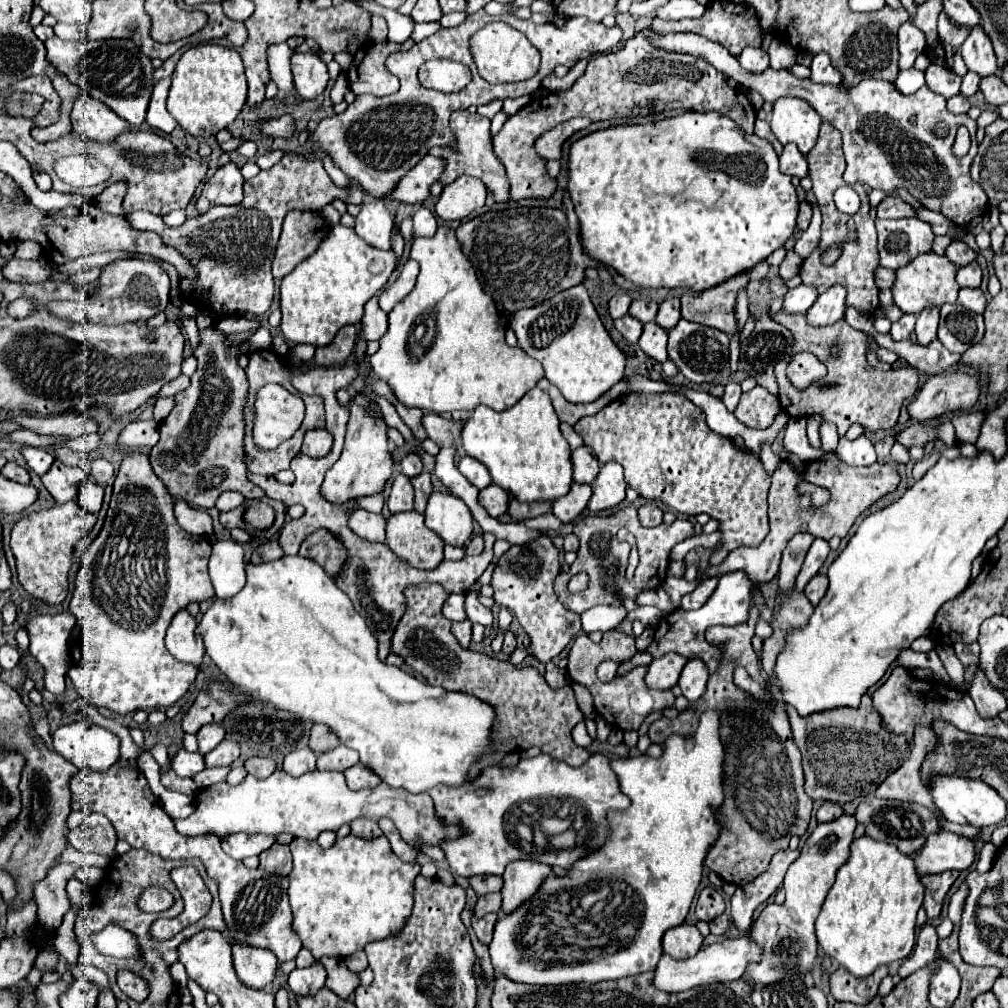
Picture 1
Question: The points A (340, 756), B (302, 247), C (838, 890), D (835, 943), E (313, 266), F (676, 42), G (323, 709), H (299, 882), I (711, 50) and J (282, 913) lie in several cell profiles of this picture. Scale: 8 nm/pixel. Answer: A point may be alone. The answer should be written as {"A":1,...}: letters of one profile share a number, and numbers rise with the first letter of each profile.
{"A":1,"B":2,"C":3,"D":3,"E":4,"F":5,"G":6,"H":7,"I":5,"J":8}

